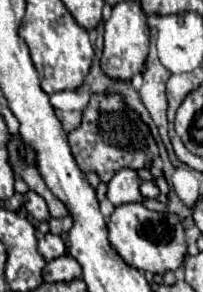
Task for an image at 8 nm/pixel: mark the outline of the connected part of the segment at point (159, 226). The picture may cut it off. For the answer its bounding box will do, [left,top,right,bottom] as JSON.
[108,202,186,274]

